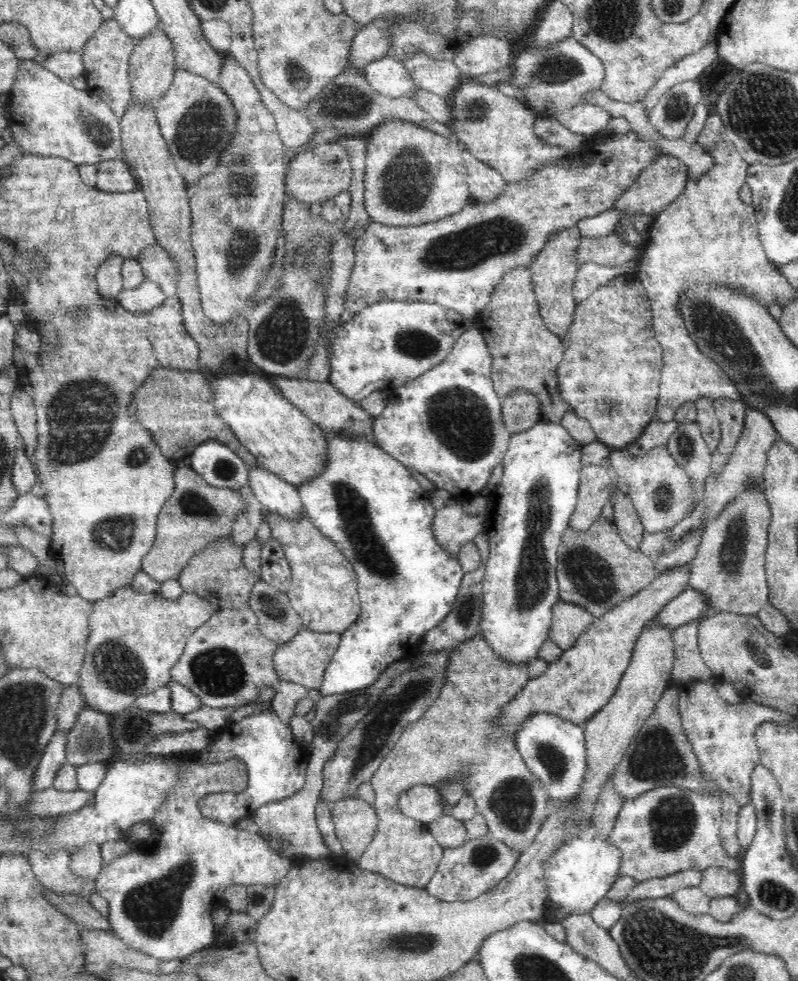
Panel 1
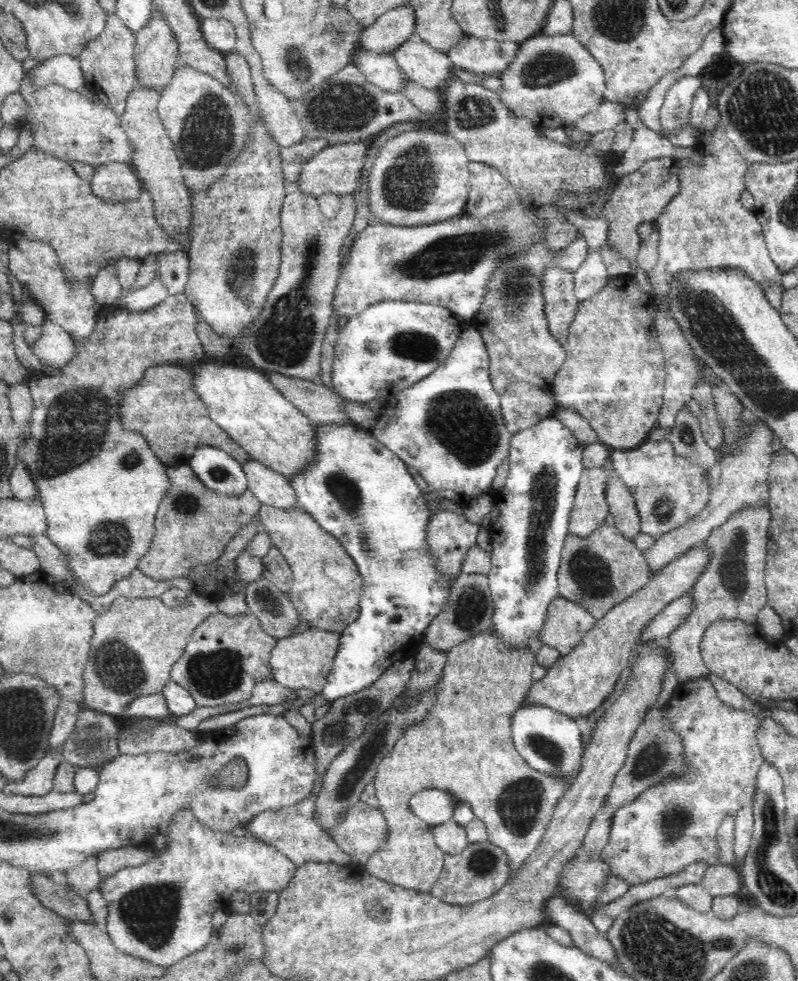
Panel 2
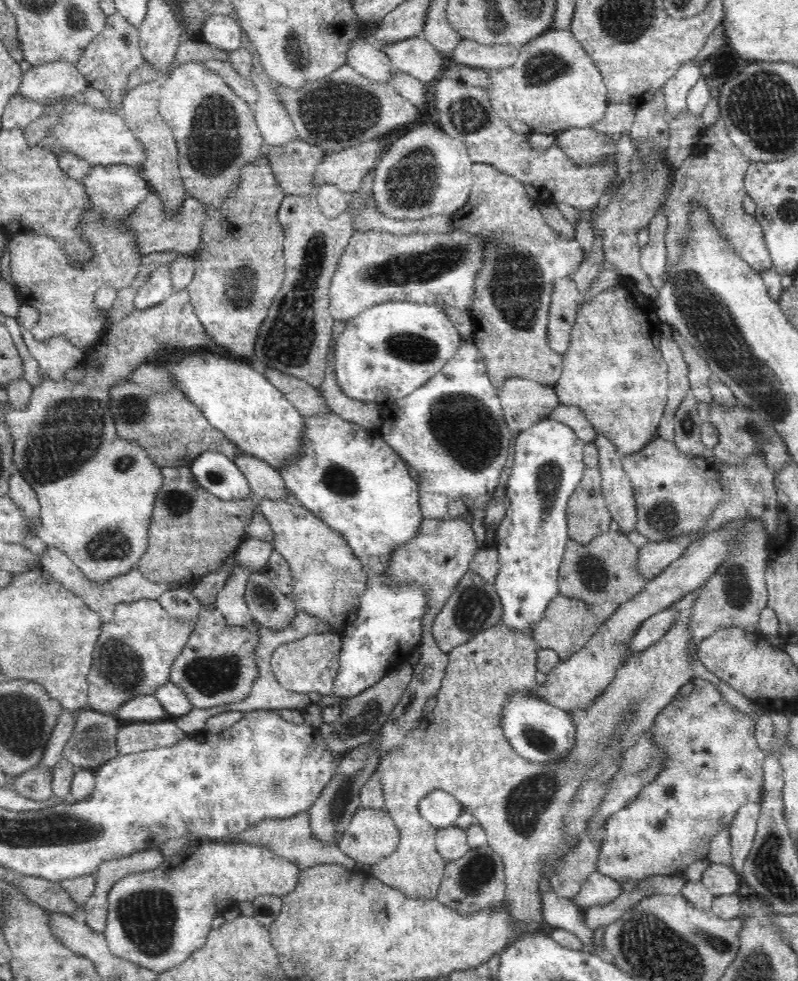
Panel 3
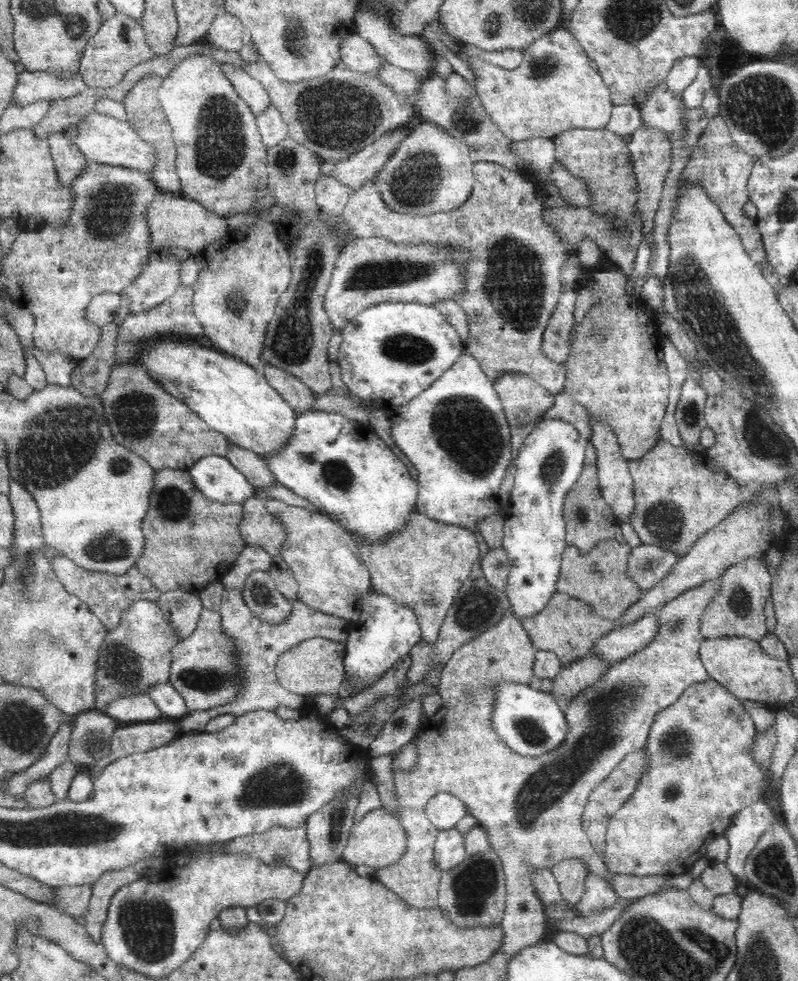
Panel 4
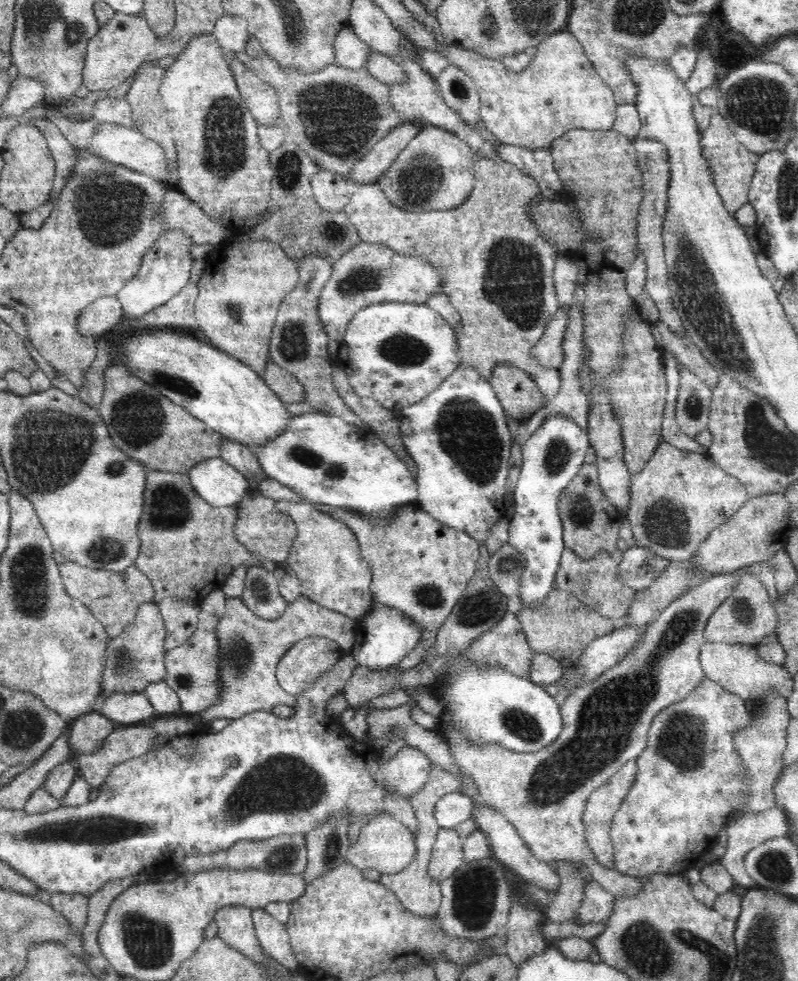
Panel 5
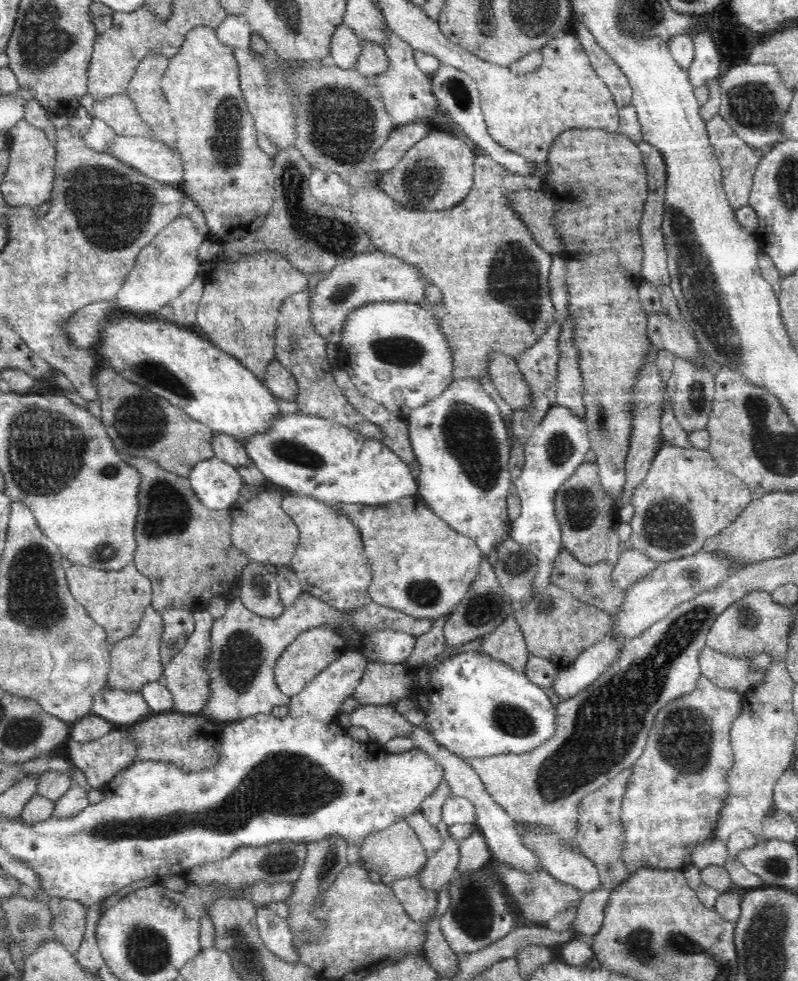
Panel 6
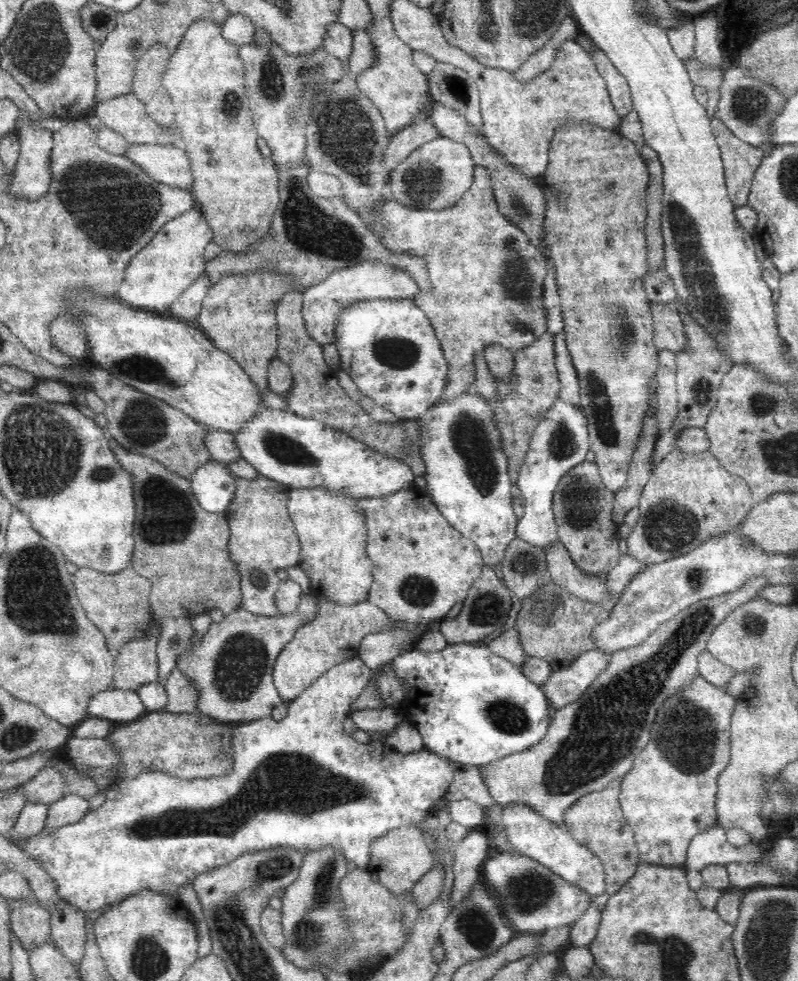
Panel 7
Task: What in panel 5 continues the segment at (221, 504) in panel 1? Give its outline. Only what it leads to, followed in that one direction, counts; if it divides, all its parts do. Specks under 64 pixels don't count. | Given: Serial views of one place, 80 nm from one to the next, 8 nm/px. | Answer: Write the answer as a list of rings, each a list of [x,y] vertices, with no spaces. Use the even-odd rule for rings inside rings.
[[[148,469],[146,475],[146,486],[144,493],[144,512],[142,512],[142,518],[140,519],[140,526],[138,526],[138,534],[140,541],[139,555],[135,560],[135,565],[140,572],[143,572],[153,584],[155,595],[153,602],[157,605],[160,604],[160,600],[168,598],[168,596],[177,596],[178,598],[189,598],[193,600],[196,604],[199,604],[202,600],[205,600],[206,596],[216,590],[216,588],[222,588],[226,582],[226,578],[238,568],[245,564],[246,566],[256,567],[258,566],[258,561],[252,557],[252,553],[243,545],[236,540],[234,534],[234,525],[238,520],[238,508],[235,506],[229,507],[218,507],[208,504],[201,496],[198,496],[197,493],[193,490],[191,481],[189,480],[189,475],[182,474],[178,472],[162,472],[154,469]]]

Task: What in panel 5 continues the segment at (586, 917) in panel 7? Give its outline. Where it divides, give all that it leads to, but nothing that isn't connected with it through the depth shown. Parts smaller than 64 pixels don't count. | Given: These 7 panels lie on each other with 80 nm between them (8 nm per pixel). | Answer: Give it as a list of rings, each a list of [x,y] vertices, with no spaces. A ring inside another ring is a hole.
[[[599,882],[586,883],[584,898],[577,912],[576,921],[581,924],[596,924],[607,920],[612,914],[615,896]]]

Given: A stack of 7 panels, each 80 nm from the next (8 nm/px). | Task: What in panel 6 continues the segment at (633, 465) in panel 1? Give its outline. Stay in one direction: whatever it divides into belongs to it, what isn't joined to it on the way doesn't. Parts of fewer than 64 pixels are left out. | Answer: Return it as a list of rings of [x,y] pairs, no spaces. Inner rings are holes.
[[[664,444],[652,460],[646,478],[642,480],[642,484],[636,488],[632,496],[635,514],[630,522],[632,534],[627,547],[660,563],[690,556],[698,552],[710,536],[720,534],[724,528],[728,528],[728,524],[736,521],[752,500],[748,485],[738,476],[720,468],[709,449],[682,448]]]

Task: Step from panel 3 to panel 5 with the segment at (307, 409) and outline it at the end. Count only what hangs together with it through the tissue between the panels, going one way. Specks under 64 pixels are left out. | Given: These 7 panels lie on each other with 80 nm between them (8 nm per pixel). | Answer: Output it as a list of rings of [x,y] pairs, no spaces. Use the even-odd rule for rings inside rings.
[[[269,359],[266,366],[262,378],[266,385],[282,399],[282,402],[303,402],[304,387],[288,370],[278,366],[272,359]]]

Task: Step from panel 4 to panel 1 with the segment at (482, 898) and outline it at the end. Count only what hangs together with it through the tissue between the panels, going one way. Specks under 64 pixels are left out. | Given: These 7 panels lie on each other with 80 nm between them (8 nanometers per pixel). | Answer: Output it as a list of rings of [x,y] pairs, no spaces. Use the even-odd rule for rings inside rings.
[[[490,833],[476,840],[466,840],[460,848],[444,849],[436,874],[426,884],[426,891],[446,902],[466,902],[490,892],[510,874],[521,854],[496,840]]]

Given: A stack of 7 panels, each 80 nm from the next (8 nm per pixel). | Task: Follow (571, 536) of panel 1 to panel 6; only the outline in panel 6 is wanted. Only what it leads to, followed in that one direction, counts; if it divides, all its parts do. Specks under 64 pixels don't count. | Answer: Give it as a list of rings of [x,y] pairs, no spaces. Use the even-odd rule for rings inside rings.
[[[562,548],[554,561],[551,582],[564,590],[570,591],[576,599],[588,602],[588,604],[596,606],[598,610],[610,613],[610,616],[615,619],[618,608],[623,605],[626,591],[618,588],[613,583],[611,576],[614,567],[614,564],[610,564],[605,560],[604,562],[600,562],[600,564],[586,566],[586,564],[578,562],[571,552]]]

